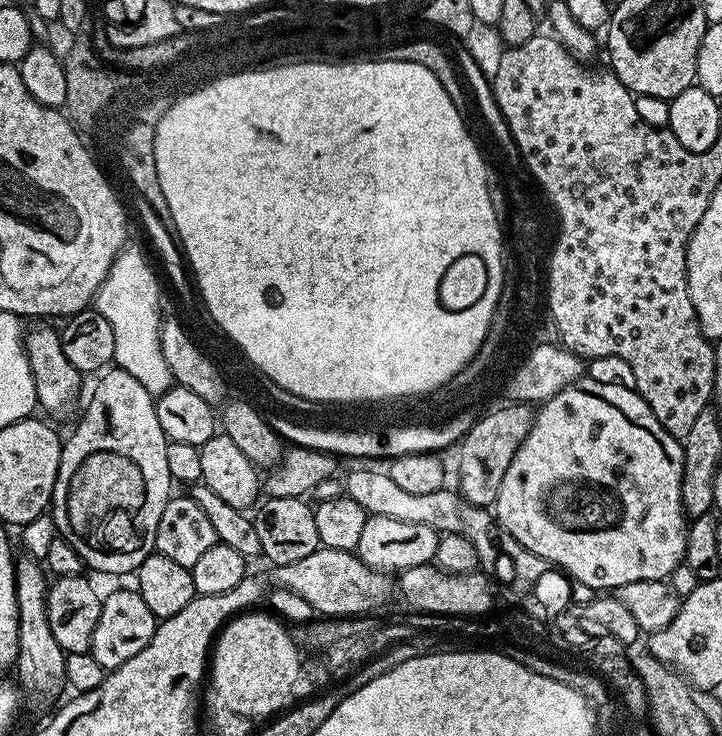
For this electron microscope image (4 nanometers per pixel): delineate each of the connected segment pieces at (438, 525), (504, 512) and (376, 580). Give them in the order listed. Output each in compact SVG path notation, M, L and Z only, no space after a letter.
M354 470L345 475L345 493L354 498L369 515L398 518L399 521L430 525L439 533L458 533L465 536L479 556L480 568L491 572L496 566L496 544L492 538L493 515L485 508L464 499L455 489L440 489L431 494L411 494L395 485L387 471Z
M584 378L579 383L566 386L561 392L554 394L549 400L539 405L532 417L530 434L518 446L518 454L510 462L506 474L502 478L502 486L496 495L494 516L503 531L515 538L526 550L541 556L549 565L565 568L569 577L584 582L595 590L609 588L615 590L626 586L626 582L642 582L643 580L668 580L672 571L684 559L686 538L688 537L689 517L684 515L682 502L682 470L684 469L684 445L677 437L671 436L658 418L646 406L646 402L638 395L635 387L624 384L603 384L600 380Z
M320 547L306 558L289 564L278 564L271 569L272 584L285 588L298 598L310 602L313 613L324 618L347 617L371 613L371 608L384 604L394 596L394 580L387 572L379 572L362 562L355 551Z

